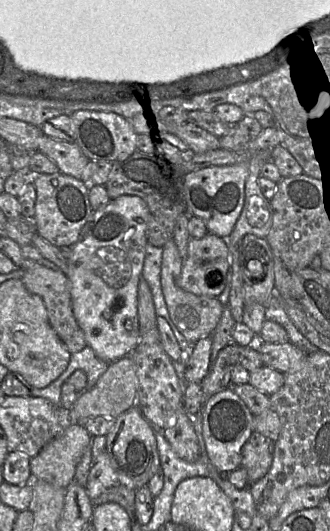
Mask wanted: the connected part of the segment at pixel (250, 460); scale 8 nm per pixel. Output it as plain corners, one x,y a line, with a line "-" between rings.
253,431
242,448
241,467
247,471
248,486
254,484
269,471
274,453
274,442

